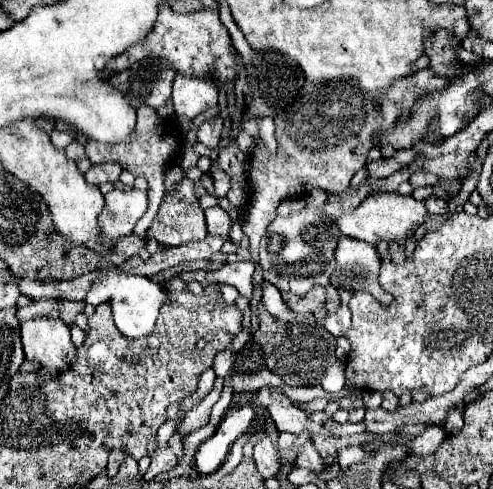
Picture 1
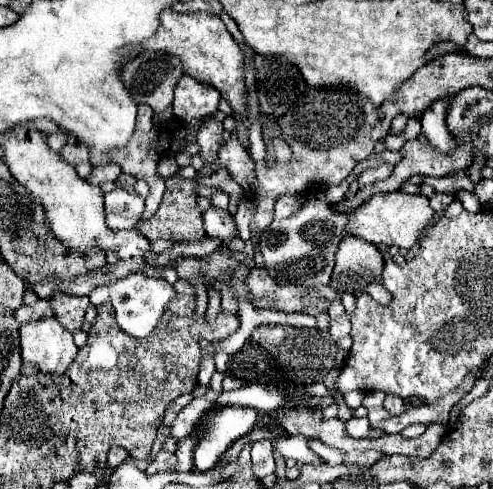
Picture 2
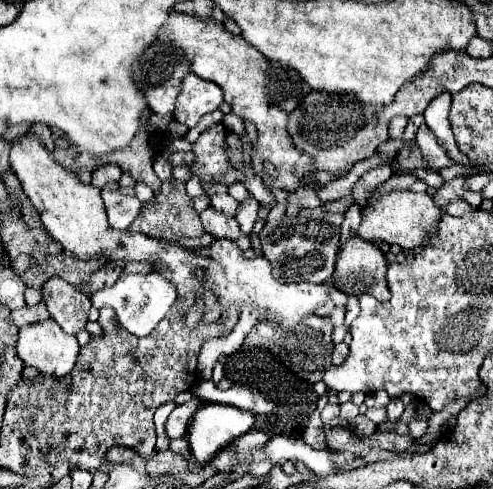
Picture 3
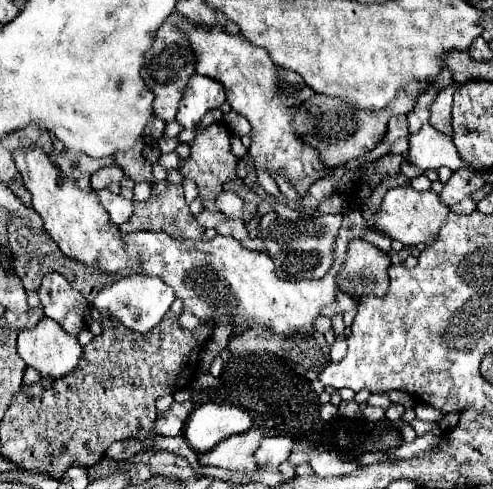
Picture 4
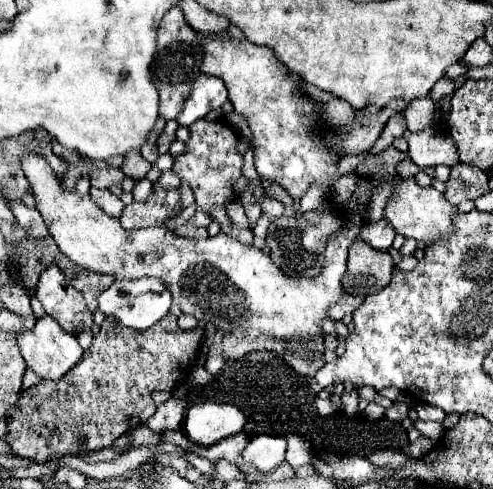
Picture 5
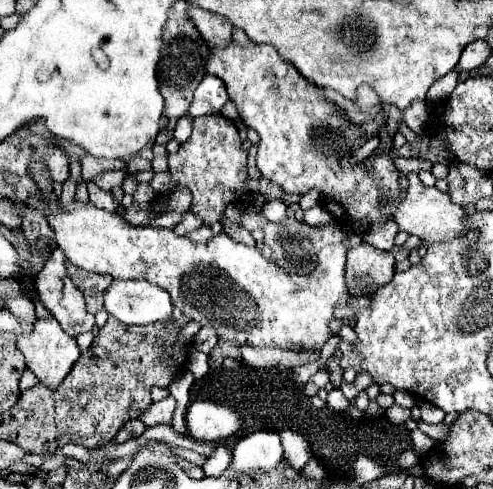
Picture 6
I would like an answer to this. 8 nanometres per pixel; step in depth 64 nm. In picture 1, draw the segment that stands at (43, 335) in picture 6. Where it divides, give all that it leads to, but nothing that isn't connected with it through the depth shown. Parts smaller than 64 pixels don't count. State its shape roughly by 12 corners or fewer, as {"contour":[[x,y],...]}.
{"contour":[[56,318],[22,322],[26,360],[50,370],[76,354],[68,326]]}

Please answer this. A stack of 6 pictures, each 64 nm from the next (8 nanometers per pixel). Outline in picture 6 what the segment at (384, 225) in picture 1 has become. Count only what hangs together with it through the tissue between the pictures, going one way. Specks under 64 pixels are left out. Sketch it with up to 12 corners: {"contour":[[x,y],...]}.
{"contour":[[408,176],[402,232],[444,242],[464,232],[462,206]]}

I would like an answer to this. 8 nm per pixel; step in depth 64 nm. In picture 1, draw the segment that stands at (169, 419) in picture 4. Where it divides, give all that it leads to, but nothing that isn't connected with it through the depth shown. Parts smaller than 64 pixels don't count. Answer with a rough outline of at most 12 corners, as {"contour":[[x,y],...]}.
{"contour":[[222,378],[196,408],[178,424],[178,434],[208,424],[210,410],[220,398]]}

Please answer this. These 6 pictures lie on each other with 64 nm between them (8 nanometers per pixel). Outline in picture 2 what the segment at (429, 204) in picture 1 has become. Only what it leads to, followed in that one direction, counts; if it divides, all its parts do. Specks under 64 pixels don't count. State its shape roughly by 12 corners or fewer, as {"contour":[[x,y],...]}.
{"contour":[[434,194],[430,206],[434,212],[444,212],[454,200],[452,194]]}

